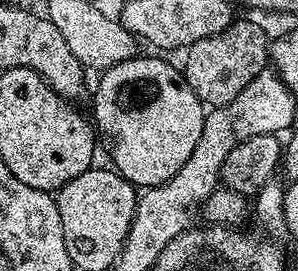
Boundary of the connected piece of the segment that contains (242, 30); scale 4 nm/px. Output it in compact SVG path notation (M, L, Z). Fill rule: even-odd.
M242 18L231 22L229 28L217 32L217 36L205 36L205 40L197 40L192 46L186 47L187 59L181 62L181 69L189 88L193 88L193 92L197 92L204 107L214 108L229 104L229 100L233 100L233 96L237 96L237 92L241 92L241 88L245 88L245 84L249 84L249 80L256 78L262 70L268 69L269 37L267 38L266 32L257 23Z

